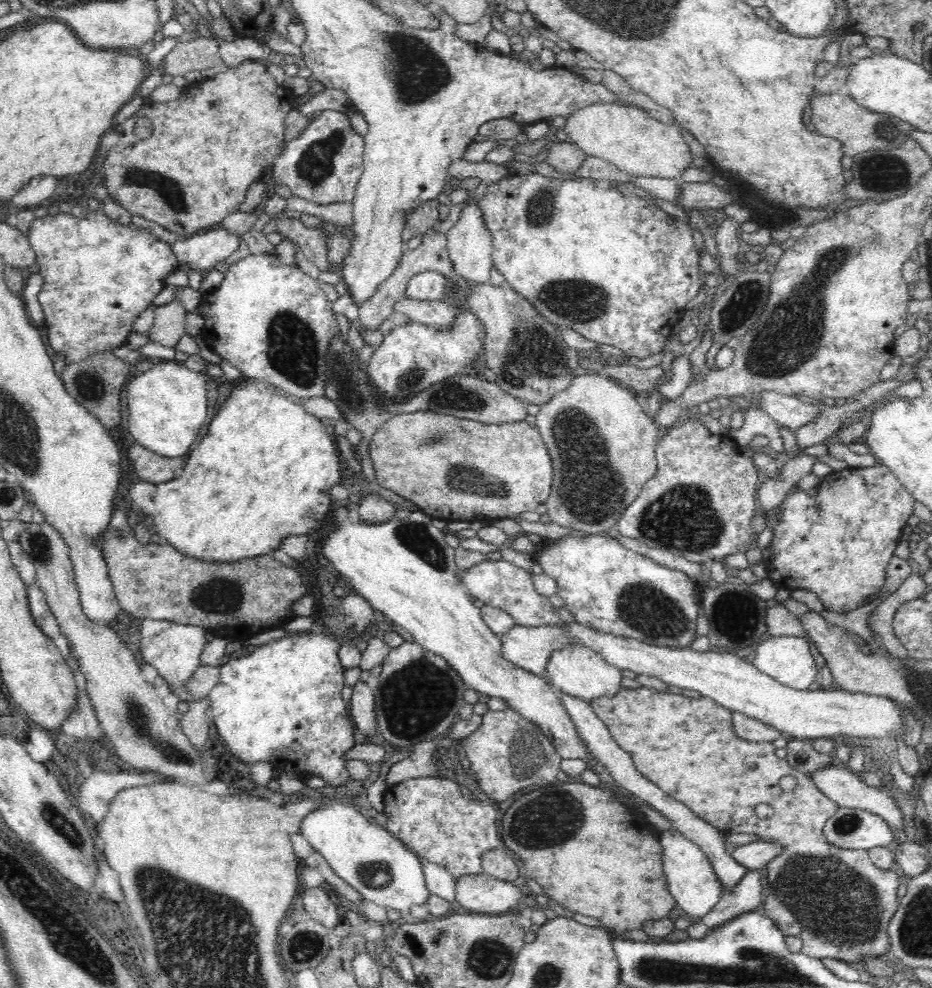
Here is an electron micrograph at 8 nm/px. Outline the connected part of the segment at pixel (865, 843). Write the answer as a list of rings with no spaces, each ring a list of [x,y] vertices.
[[[839,807],[826,821],[823,835],[826,842],[852,851],[888,846],[893,829],[876,814],[859,808]]]

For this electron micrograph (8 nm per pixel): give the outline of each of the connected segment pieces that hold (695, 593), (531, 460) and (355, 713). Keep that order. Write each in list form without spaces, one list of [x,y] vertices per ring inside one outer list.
[[[568,534],[554,542],[554,546],[544,550],[537,547],[535,562],[557,582],[557,595],[564,601],[563,608],[577,623],[654,646],[691,646],[697,635],[702,598],[698,583],[684,572],[628,550],[606,534],[585,534],[583,537]]]
[[[434,411],[402,413],[389,418],[369,442],[376,479],[385,489],[414,503],[430,518],[446,522],[488,522],[514,518],[546,502],[552,490],[553,466],[537,426],[525,420],[484,424],[477,420],[441,415]]]
[[[358,681],[352,688],[349,716],[356,724],[356,728],[369,740],[377,731],[375,691],[361,681]]]

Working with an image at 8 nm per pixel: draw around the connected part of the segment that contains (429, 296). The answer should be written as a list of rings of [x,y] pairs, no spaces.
[[[422,270],[410,280],[405,296],[414,300],[440,301],[446,297],[445,290],[450,282],[446,276],[435,270]]]

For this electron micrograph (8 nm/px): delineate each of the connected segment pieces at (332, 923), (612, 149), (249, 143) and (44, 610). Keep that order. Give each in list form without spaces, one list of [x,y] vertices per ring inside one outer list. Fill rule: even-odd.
[[[326,886],[302,887],[301,898],[307,917],[320,921],[332,931],[343,919],[343,911],[338,904],[330,900],[329,891]]]
[[[606,102],[590,104],[569,114],[564,130],[572,143],[587,156],[604,158],[632,177],[680,180],[682,172],[692,166],[692,154],[682,137],[681,128],[677,124],[660,122],[636,106],[619,106]]]
[[[247,61],[242,65],[235,68],[229,68],[226,72],[217,74],[210,80],[202,80],[199,83],[189,85],[181,91],[181,95],[176,100],[169,100],[163,103],[156,102],[154,100],[148,100],[142,108],[131,117],[128,117],[124,123],[115,124],[112,128],[112,132],[118,135],[117,145],[114,146],[107,154],[106,160],[104,160],[104,184],[106,190],[114,200],[118,202],[120,206],[123,206],[130,212],[130,214],[138,214],[146,220],[156,222],[166,228],[170,232],[174,232],[179,237],[184,238],[185,235],[198,233],[199,231],[206,231],[210,228],[217,227],[226,216],[234,214],[240,210],[240,204],[246,200],[246,192],[248,188],[262,179],[266,167],[273,164],[273,161],[278,155],[282,154],[284,146],[286,144],[284,137],[284,120],[285,116],[289,113],[288,110],[280,110],[282,104],[290,104],[292,106],[292,100],[295,100],[295,95],[291,92],[290,96],[284,92],[284,86],[281,87],[274,80],[274,76],[271,76],[267,70],[267,63],[261,61]],[[148,118],[152,121],[152,127],[154,127],[153,134],[145,140],[140,140],[136,137],[133,128],[138,119]]]
[[[37,583],[31,584],[28,593],[28,604],[34,623],[42,630],[42,633],[48,635],[52,641],[61,636],[60,626],[56,621],[56,617],[52,615],[52,611],[48,606],[46,595]]]

